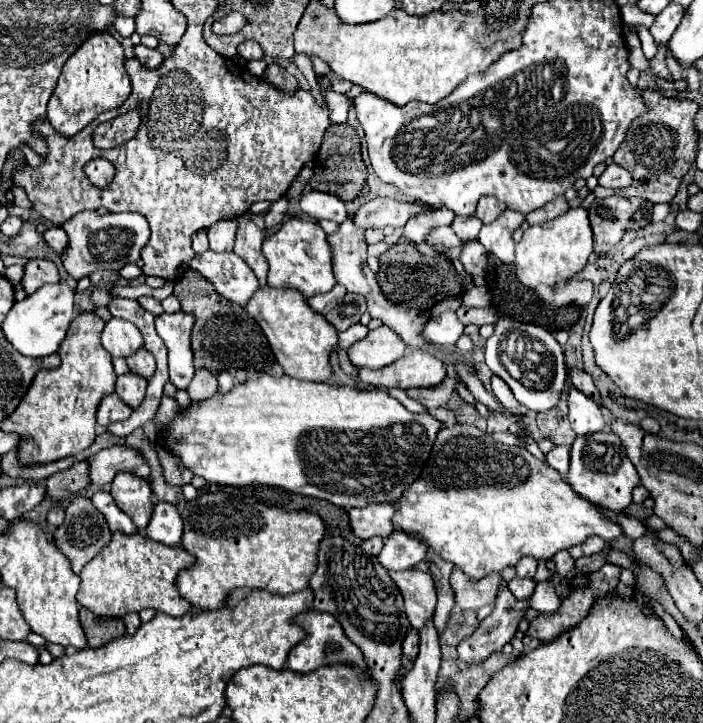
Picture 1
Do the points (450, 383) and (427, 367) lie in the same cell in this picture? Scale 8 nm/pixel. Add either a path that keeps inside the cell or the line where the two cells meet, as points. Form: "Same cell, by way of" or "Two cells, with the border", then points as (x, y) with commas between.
Two cells, with the border (405, 390), (408, 390), (409, 388), (435, 387), (437, 386), (437, 384), (442, 384), (443, 380), (447, 377)

